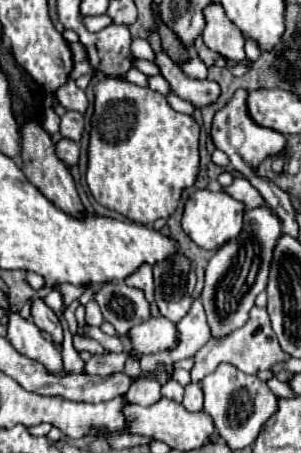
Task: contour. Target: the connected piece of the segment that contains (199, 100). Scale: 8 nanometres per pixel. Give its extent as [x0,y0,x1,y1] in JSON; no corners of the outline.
[148,26,220,108]

